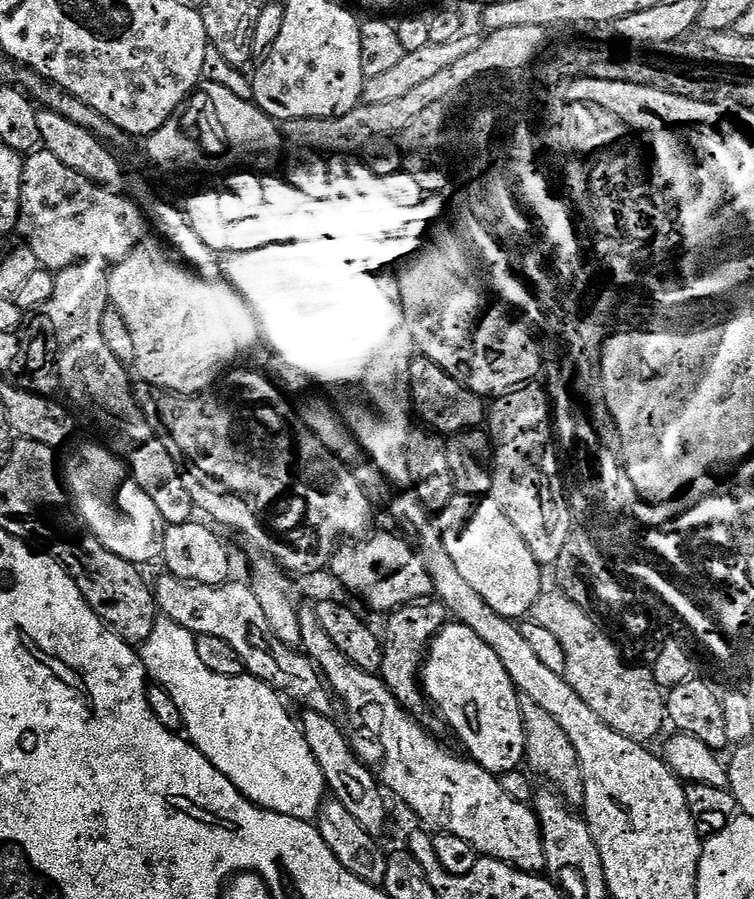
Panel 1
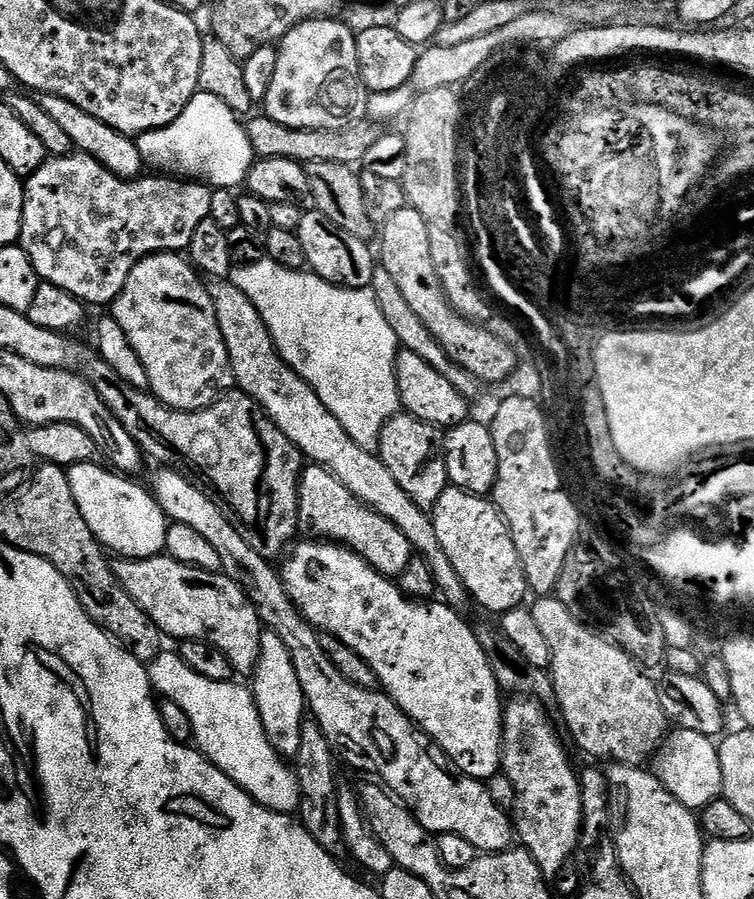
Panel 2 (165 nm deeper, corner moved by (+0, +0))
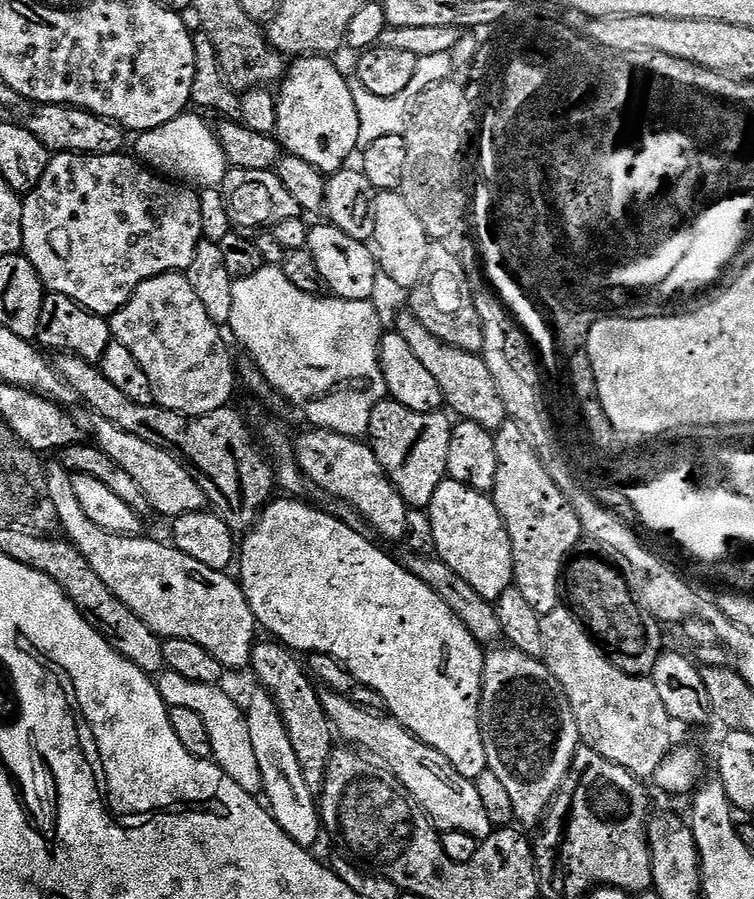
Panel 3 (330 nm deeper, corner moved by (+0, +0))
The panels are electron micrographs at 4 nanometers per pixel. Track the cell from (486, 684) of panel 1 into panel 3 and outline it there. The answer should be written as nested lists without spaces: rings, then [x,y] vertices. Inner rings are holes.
[[[296,498],[280,499],[284,500],[273,499],[264,505],[259,520],[243,537],[238,548],[238,568],[240,564],[238,583],[244,591],[244,597],[250,610],[256,616],[257,625],[263,631],[265,628],[266,631],[273,632],[276,635],[273,637],[293,653],[321,652],[327,656],[333,656],[342,667],[347,668],[357,685],[364,687],[365,684],[370,691],[377,692],[381,702],[388,707],[385,709],[390,715],[399,724],[406,726],[406,730],[410,730],[422,742],[426,742],[426,746],[434,746],[434,750],[438,750],[438,754],[443,754],[450,762],[450,766],[454,766],[454,770],[458,770],[458,774],[462,774],[462,778],[478,779],[482,773],[488,771],[486,746],[482,746],[482,730],[480,729],[480,699],[482,698],[482,670],[484,669],[485,649],[472,637],[470,630],[466,630],[466,626],[462,626],[462,622],[458,622],[458,618],[452,613],[450,606],[446,606],[446,602],[442,602],[442,598],[438,598],[438,594],[434,594],[434,590],[430,590],[430,586],[426,586],[417,576],[407,572],[399,559],[391,560],[379,548],[379,546],[381,547],[379,543],[376,543],[377,545],[371,544],[371,539],[368,536],[350,530],[350,526],[338,522],[338,518],[334,518],[329,512],[323,511],[319,507],[316,509],[304,504],[308,502],[301,502]]]

